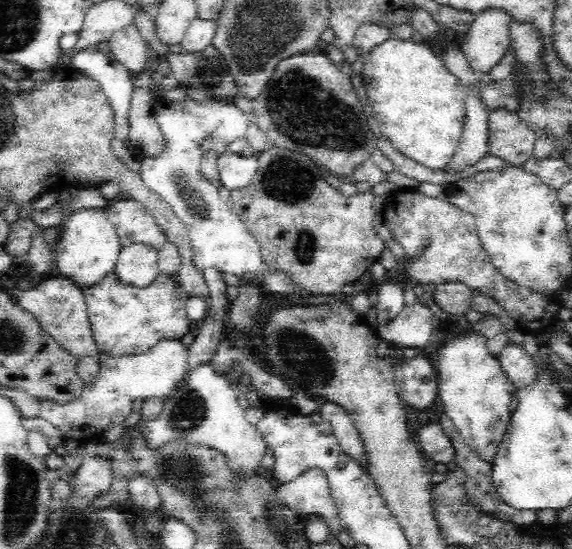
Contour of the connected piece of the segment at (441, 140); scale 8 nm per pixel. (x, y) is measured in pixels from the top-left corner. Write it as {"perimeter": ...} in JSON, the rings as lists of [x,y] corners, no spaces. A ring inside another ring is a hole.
{"perimeter":[[[391,37],[363,59],[363,85],[373,107],[373,125],[397,153],[431,171],[445,171],[459,151],[465,125],[465,91],[461,81],[447,71],[427,43]]]}

